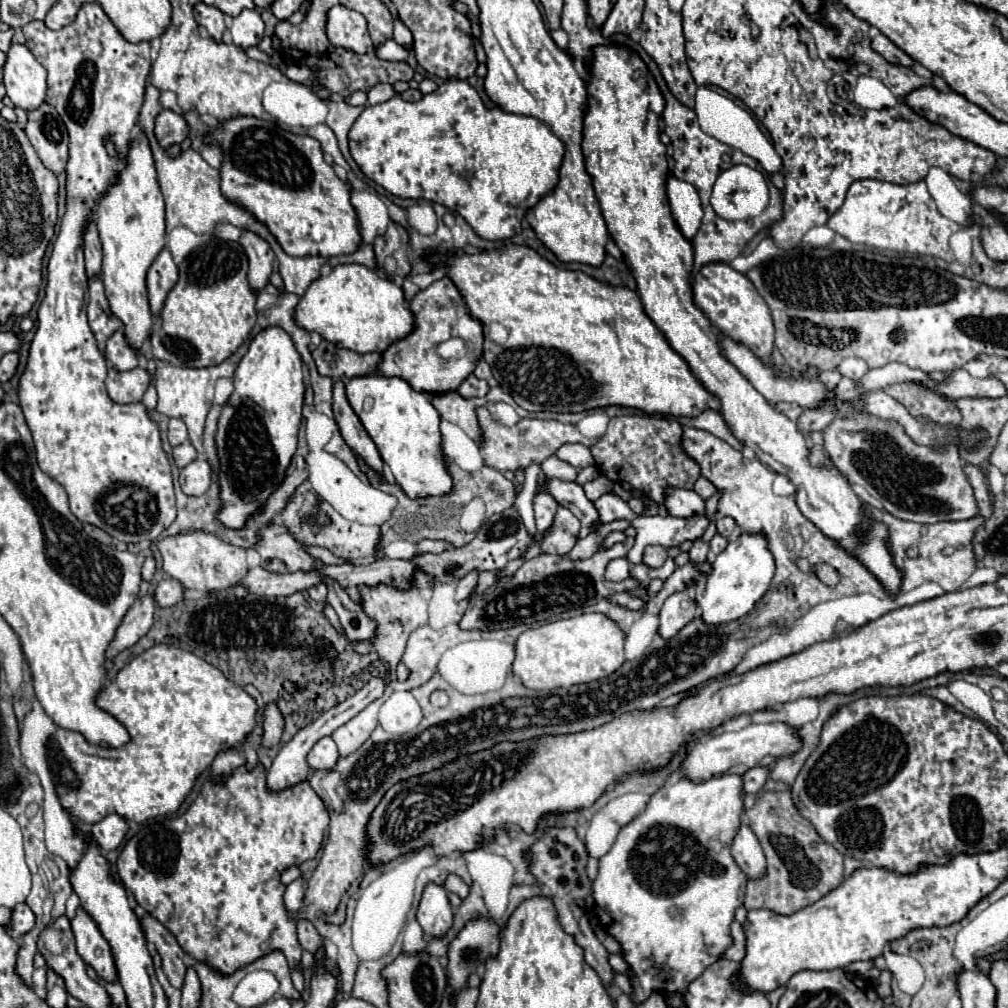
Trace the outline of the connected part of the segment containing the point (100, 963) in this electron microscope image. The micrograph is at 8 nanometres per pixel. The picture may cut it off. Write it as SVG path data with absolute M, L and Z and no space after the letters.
M81 909L71 919L71 925L73 925L75 941L77 941L77 953L81 955L81 959L87 965L91 965L101 975L101 979L115 983L117 981L115 959L107 939L101 935L95 921Z

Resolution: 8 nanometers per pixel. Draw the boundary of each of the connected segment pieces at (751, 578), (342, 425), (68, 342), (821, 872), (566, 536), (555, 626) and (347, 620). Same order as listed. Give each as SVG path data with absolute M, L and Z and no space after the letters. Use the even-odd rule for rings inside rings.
M743 533L731 541L723 553L719 553L711 565L711 571L705 573L695 585L695 601L701 609L701 617L709 625L729 623L747 615L755 603L767 593L771 579L775 575L775 559L769 551L765 533Z
M343 381L333 383L333 415L335 415L335 421L339 425L339 431L345 439L345 443L349 443L349 447L353 447L353 451L357 451L357 455L361 459L365 459L367 465L371 465L377 473L383 473L383 469L381 469L383 461L379 457L379 451L377 451L375 443L371 441L369 433L365 431L365 427L361 425L359 417L351 409L351 405L345 397Z
M85 3L77 15L77 19L59 29L59 31L51 31L45 27L43 21L31 21L27 25L21 27L25 39L27 39L27 49L35 55L35 59L47 69L47 85L49 85L49 91L47 91L47 103L53 105L57 109L57 113L61 115L61 119L65 121L65 127L69 131L69 163L67 163L67 211L65 211L65 217L61 221L61 231L57 235L57 241L53 245L53 253L49 257L49 267L47 267L47 289L45 289L45 299L39 307L39 319L37 319L37 333L35 333L35 339L31 343L31 349L29 349L29 361L27 361L27 369L25 373L21 375L21 381L19 381L19 403L21 403L21 409L23 409L23 415L25 415L25 421L31 429L31 435L33 435L33 443L35 443L35 453L37 453L37 463L41 467L43 473L47 473L53 481L57 481L69 495L69 507L73 511L73 515L83 521L83 523L91 523L103 531L107 531L113 539L117 541L125 541L125 543L139 543L139 541L155 541L177 517L177 511L175 511L175 493L173 493L173 475L171 475L171 465L169 465L169 459L163 451L163 445L161 445L161 437L159 437L159 427L157 423L151 419L151 413L145 409L143 403L129 403L129 405L119 405L115 401L109 399L107 395L107 389L105 389L105 377L107 377L107 363L105 363L105 357L103 353L99 353L97 345L95 345L95 337L89 329L89 323L87 323L87 313L85 313L85 303L87 303L87 273L85 273L85 261L83 261L83 227L89 219L89 213L93 211L97 199L105 193L105 187L109 187L109 183L113 183L113 171L117 171L117 167L121 167L121 155L125 155L125 143L129 143L129 139L133 137L133 125L139 117L139 109L143 105L143 95L145 95L145 77L147 73L151 71L151 57L149 57L149 49L151 45L149 43L129 43L121 37L121 33L117 31L117 27L109 21L109 17L105 15L105 11L101 9L99 3ZM105 139L113 139L113 145L117 147L117 157L109 157L107 151L105 151Z
M789 791L765 793L745 811L745 815L767 857L767 875L763 879L751 879L747 885L747 909L771 909L779 915L791 915L813 905L823 895L841 885L843 855L829 847L817 835L817 831L813 831L813 825L807 819L797 815Z
M559 507L557 515L553 519L553 525L549 527L549 531L541 543L541 553L565 555L577 543L577 535L579 535L577 517L567 507Z
M585 613L577 617L566 618L554 615L554 621L545 621L542 625L532 626L525 633L519 635L515 643L515 661L513 661L513 673L523 681L527 689L557 689L557 687L571 687L577 683L591 683L593 679L603 679L605 675L611 675L625 663L623 655L623 631L605 615L601 613Z
M325 579L329 587L327 603L337 611L341 625L345 629L345 635L349 641L369 641L369 635L373 635L373 621L361 611L361 605L351 601L345 589L337 587L333 579Z

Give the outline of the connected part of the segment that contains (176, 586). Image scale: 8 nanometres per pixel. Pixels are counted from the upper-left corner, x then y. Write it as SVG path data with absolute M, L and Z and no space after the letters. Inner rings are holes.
M163 579L163 581L155 587L153 595L155 595L155 599L157 599L157 603L159 603L161 607L171 607L171 605L179 603L181 599L185 599L185 597L183 597L183 585L181 585L181 581L177 581L177 579Z

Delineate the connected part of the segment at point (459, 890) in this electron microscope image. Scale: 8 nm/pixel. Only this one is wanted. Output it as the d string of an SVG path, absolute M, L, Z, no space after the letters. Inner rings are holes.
M447 875L445 879L445 889L451 893L457 893L461 899L465 899L469 895L469 887L457 877L457 875Z

